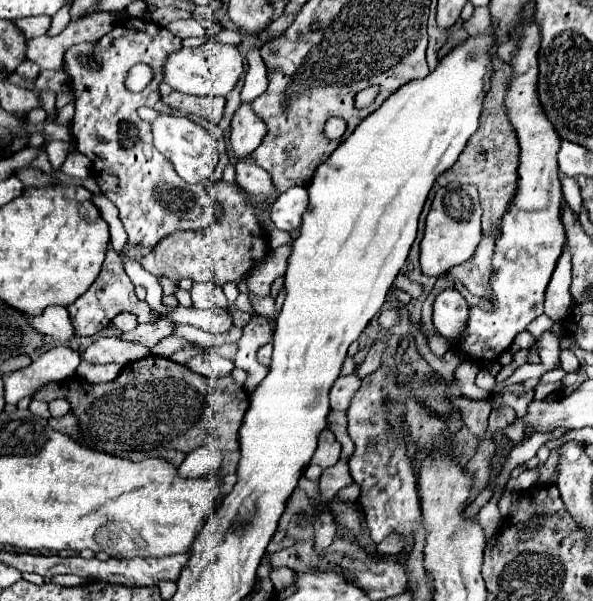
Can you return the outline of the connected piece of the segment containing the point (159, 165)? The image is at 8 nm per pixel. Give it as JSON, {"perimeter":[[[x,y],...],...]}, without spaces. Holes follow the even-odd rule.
{"perimeter":[[[127,18],[115,26],[117,28],[101,40],[75,44],[65,52],[63,62],[71,74],[73,92],[77,96],[71,134],[77,140],[79,152],[93,162],[93,178],[101,186],[103,194],[119,208],[119,218],[129,234],[129,242],[139,246],[155,246],[161,238],[175,230],[203,230],[211,226],[215,220],[217,202],[213,202],[207,194],[205,184],[189,186],[179,178],[173,164],[153,146],[151,126],[137,114],[137,108],[141,106],[149,106],[159,112],[171,110],[161,102],[159,84],[163,82],[165,58],[181,50],[181,38],[143,18]],[[81,56],[91,56],[101,66],[89,68]],[[137,60],[147,60],[155,72],[155,78],[145,90],[129,92],[125,80]]]}

